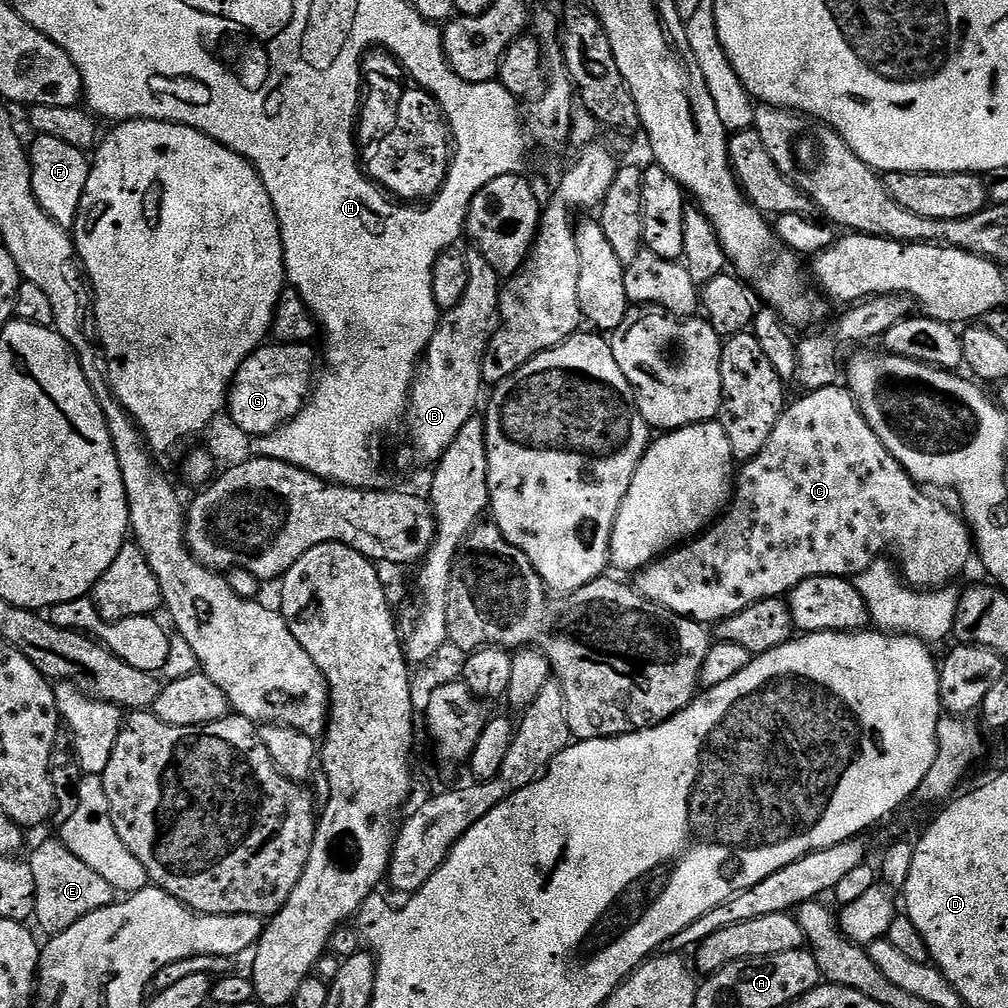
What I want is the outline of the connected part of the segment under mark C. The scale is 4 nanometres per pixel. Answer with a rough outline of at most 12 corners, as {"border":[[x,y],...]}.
{"border":[[847,387],[787,405],[701,535],[639,569],[705,626],[891,554],[942,588],[959,511]]}

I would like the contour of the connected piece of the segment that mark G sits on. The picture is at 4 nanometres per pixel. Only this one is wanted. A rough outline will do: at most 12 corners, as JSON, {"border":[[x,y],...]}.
{"border":[[265,343],[226,416],[251,438],[289,424],[317,375],[312,344]]}

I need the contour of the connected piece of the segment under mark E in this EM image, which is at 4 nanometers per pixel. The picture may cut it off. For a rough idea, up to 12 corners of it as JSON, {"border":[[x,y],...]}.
{"border":[[58,838],[28,861],[48,936],[115,903],[116,891]]}

